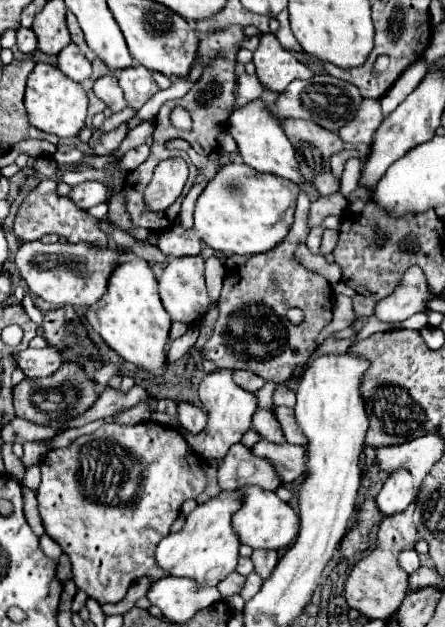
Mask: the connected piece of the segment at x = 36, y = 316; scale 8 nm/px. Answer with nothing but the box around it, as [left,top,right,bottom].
[22,293,43,326]

